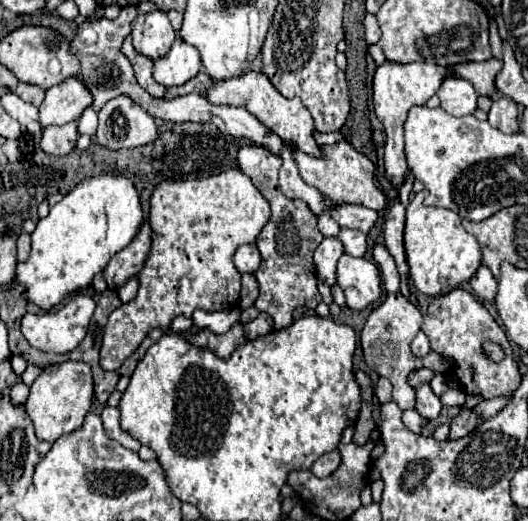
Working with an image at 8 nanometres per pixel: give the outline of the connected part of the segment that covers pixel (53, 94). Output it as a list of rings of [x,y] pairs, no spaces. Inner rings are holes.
[[[79,77],[67,79],[61,85],[47,89],[47,95],[39,107],[41,127],[65,125],[77,121],[79,115],[91,105],[91,95]]]

